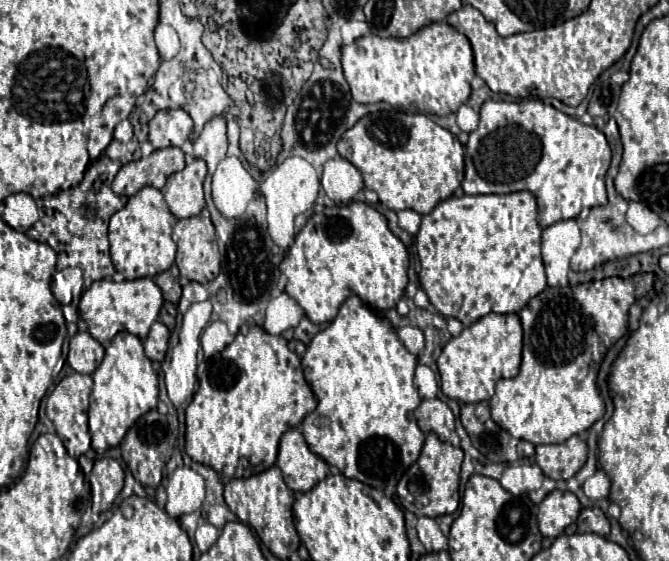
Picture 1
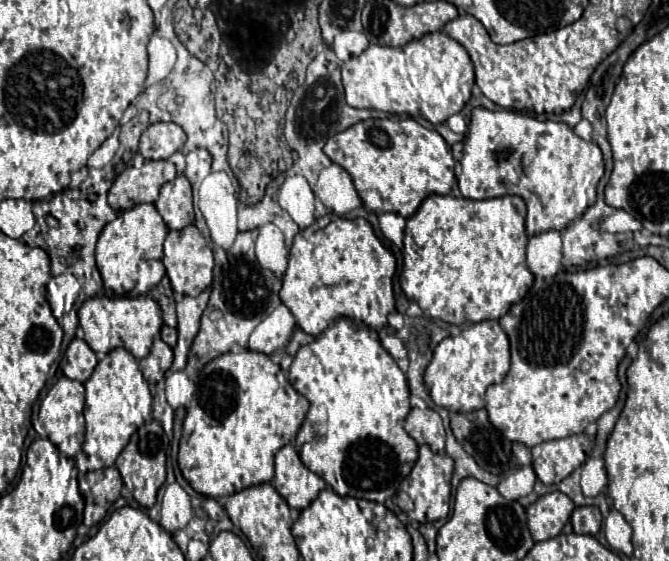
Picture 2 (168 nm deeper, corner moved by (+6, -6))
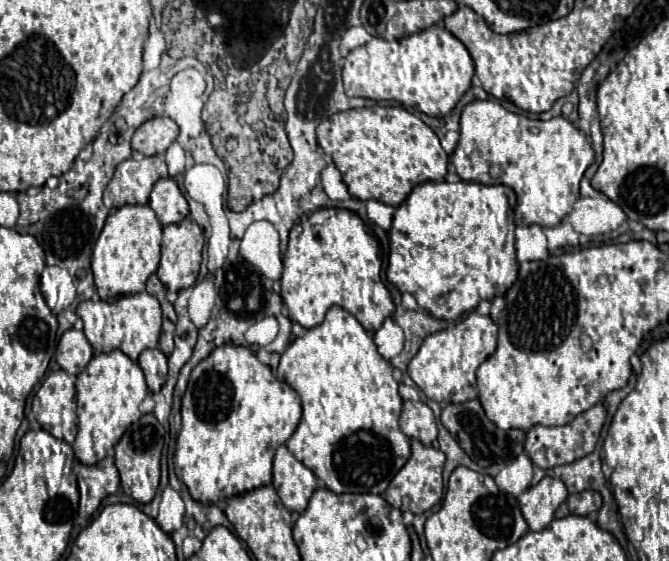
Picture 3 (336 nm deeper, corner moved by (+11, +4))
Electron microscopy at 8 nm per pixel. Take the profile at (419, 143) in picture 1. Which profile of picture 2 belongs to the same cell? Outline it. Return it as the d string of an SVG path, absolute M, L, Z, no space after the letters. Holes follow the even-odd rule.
M386 117L360 121L330 137L324 153L350 173L364 207L376 215L390 211L408 219L428 195L448 195L456 183L456 161L448 143L440 133L422 127L414 119Z

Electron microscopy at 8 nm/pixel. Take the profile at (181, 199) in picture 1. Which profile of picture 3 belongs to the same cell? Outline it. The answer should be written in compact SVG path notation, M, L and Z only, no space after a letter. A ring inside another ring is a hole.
M171 177L159 179L153 185L153 191L149 195L149 207L155 211L161 225L179 223L189 215L189 205Z

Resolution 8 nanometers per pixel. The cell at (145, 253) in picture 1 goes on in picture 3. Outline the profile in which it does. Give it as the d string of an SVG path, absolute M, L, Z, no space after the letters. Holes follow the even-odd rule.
M123 205L115 209L97 239L91 257L97 295L103 301L115 301L123 295L133 295L145 289L145 281L159 265L161 249L161 223L149 205Z

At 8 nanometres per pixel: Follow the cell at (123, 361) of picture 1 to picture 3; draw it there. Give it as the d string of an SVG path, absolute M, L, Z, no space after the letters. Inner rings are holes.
M119 349L95 355L89 365L77 375L77 417L79 417L79 433L73 443L75 457L83 465L95 465L105 459L107 451L117 445L125 429L141 417L139 403L149 393L141 367L131 361Z

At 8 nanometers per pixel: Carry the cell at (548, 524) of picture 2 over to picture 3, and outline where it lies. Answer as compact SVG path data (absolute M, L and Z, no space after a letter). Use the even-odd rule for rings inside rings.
M545 475L537 485L517 497L523 517L531 531L541 531L549 525L555 509L567 499L567 489L555 477Z

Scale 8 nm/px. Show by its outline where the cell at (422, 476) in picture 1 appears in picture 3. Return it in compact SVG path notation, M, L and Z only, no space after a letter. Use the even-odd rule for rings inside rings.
M411 441L411 457L409 461L403 465L403 469L393 477L388 489L384 494L384 498L391 507L401 507L401 497L407 495L411 499L409 509L417 515L417 513L425 513L429 511L435 503L439 503L441 495L443 495L443 465L445 465L445 455L435 449L435 447L427 447L421 441Z

